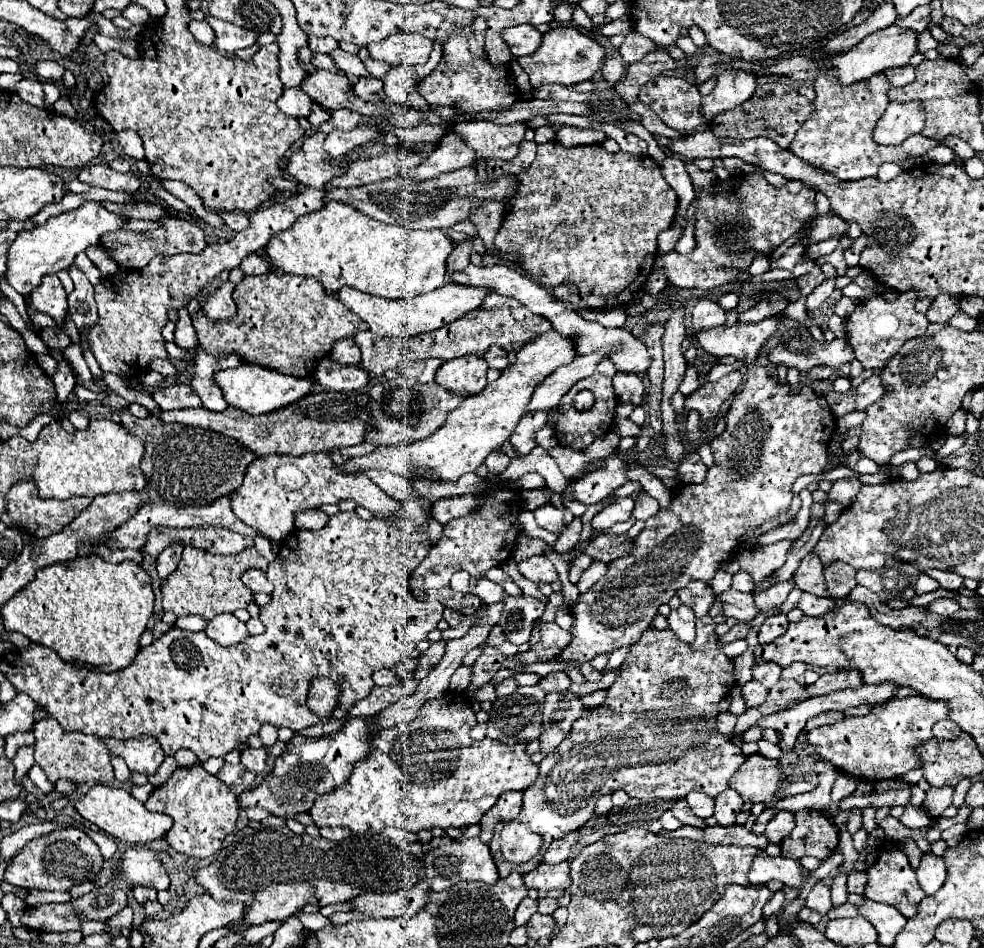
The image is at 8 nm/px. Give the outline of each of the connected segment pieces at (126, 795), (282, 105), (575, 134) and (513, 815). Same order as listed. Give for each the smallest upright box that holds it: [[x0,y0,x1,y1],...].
[[75,785,173,843],[277,87,313,117],[557,125,607,147],[479,791,523,843]]

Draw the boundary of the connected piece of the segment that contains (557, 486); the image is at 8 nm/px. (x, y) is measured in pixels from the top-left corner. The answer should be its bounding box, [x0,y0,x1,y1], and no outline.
[499,447,567,493]

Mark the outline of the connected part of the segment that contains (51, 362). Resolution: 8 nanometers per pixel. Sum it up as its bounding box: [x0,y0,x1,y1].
[35,354,58,376]

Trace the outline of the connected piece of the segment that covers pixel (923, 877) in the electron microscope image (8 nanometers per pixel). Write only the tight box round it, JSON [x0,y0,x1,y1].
[917,853,947,895]

